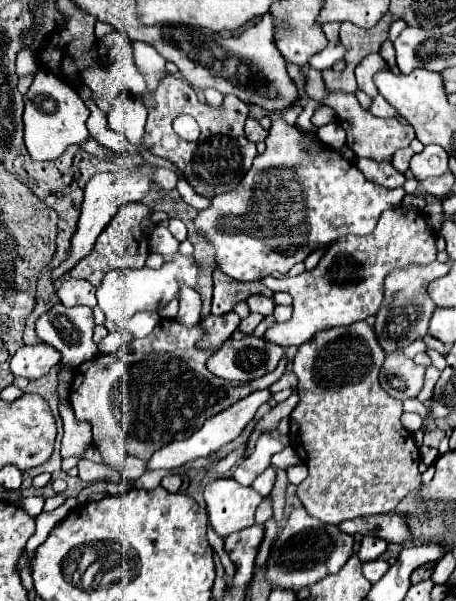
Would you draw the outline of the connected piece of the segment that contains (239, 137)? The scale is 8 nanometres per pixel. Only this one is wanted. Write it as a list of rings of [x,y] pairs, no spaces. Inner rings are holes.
[[[167,75],[159,83],[159,87],[155,89],[155,101],[157,101],[157,107],[147,117],[147,133],[145,133],[143,145],[151,153],[165,157],[175,167],[179,167],[185,173],[189,185],[201,197],[211,199],[213,195],[219,195],[219,193],[231,191],[231,187],[237,187],[257,155],[255,145],[247,141],[243,135],[243,123],[247,119],[247,105],[235,95],[225,95],[223,105],[219,109],[207,103],[201,103],[193,87],[185,79],[179,79],[173,75]],[[183,113],[191,115],[199,123],[201,137],[193,143],[183,141],[179,135],[175,135],[171,127],[173,119]]]

